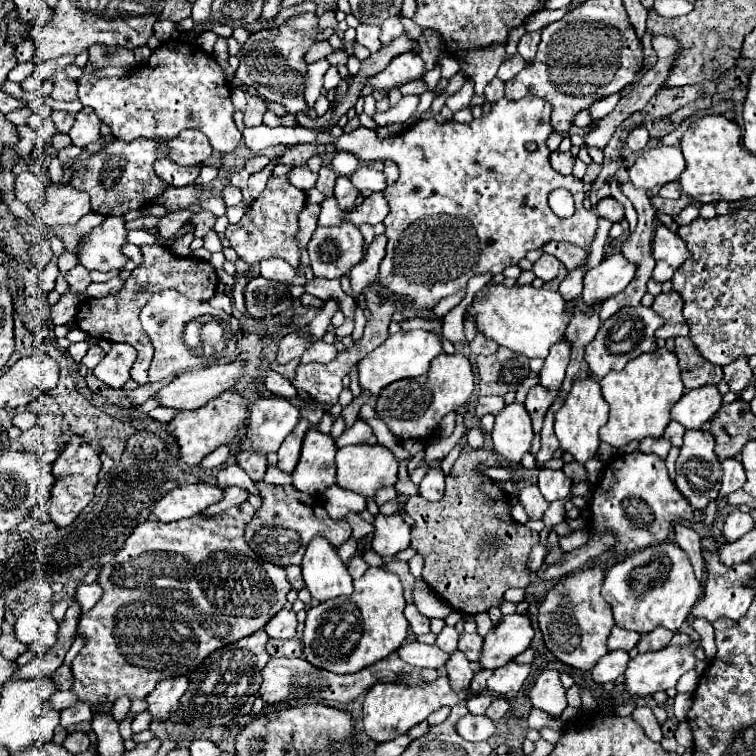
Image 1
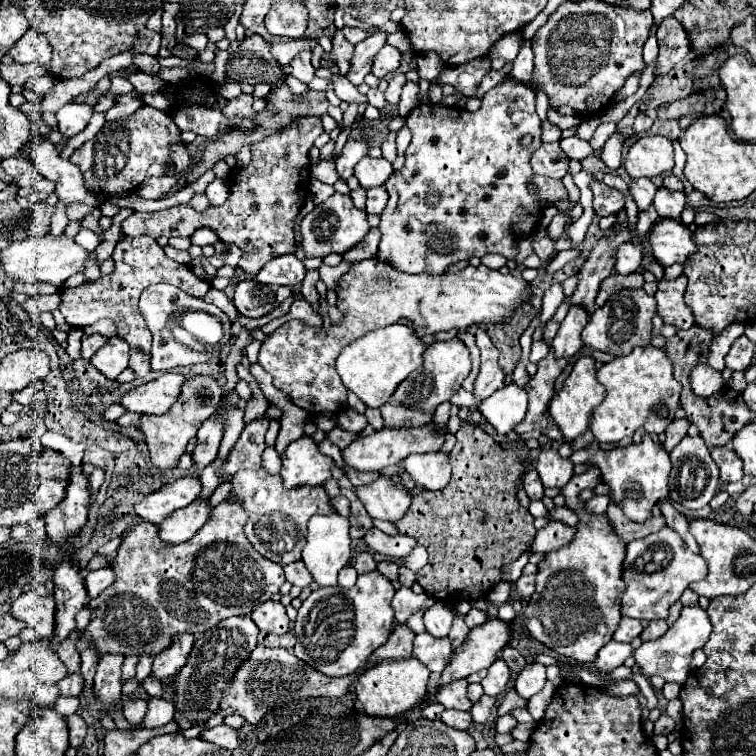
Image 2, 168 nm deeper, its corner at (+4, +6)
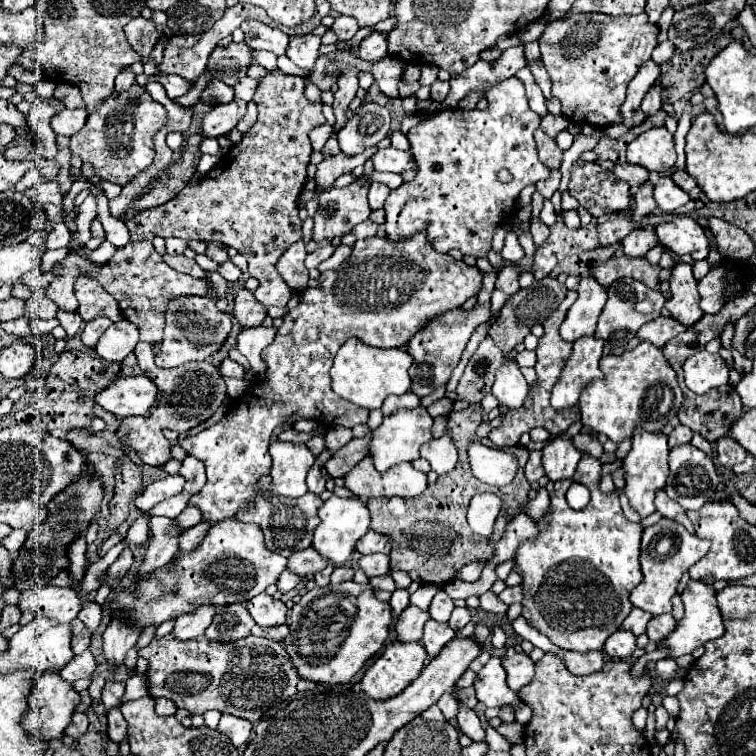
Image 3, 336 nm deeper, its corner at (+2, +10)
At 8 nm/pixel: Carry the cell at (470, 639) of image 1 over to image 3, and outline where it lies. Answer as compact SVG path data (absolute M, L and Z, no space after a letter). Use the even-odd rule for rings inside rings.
M456 607L456 609L452 611L452 617L450 617L448 625L450 625L454 631L458 631L458 629L462 629L468 621L470 621L470 611L468 611L466 607Z

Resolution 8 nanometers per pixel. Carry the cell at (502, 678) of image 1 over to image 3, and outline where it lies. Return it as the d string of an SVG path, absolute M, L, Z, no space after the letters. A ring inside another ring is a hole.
M492 657L476 675L474 681L476 699L486 707L502 707L511 705L515 709L517 720L523 726L532 717L532 710L520 702L518 695L508 689L506 685L506 671L502 669L502 663L498 657Z

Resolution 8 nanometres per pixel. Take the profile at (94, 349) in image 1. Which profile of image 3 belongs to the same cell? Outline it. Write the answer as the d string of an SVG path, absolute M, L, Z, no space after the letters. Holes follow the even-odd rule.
M96 317L96 319L88 321L86 327L84 327L84 331L82 331L82 341L84 341L84 345L94 347L96 341L100 339L100 335L102 335L110 325L112 325L112 321L110 321L108 317Z

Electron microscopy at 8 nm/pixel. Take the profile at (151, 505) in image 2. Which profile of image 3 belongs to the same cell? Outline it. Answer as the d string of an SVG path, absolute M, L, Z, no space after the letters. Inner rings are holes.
M168 475L164 479L158 479L142 489L142 493L134 499L134 505L142 511L148 513L156 503L178 495L184 489L184 477L182 475Z

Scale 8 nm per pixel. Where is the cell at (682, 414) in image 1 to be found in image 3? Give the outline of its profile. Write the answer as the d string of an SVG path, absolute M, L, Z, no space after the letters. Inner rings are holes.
M698 351L684 363L684 383L694 393L706 393L712 387L728 383L728 365L718 353Z

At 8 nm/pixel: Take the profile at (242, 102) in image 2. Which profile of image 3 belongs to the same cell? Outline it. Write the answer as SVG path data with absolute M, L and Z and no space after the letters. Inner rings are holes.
M234 99L232 103L216 105L210 113L204 115L202 119L202 133L206 137L220 137L230 133L238 121L246 113L246 103L242 99Z

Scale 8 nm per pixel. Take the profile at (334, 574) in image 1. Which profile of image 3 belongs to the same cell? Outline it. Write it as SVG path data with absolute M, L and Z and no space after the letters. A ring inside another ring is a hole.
M332 495L318 511L320 517L320 525L314 531L314 549L318 553L322 553L322 557L330 557L332 565L344 565L344 561L348 561L348 557L352 555L354 543L358 539L362 539L366 535L366 531L370 529L370 511L368 507L362 503L360 497L336 497Z

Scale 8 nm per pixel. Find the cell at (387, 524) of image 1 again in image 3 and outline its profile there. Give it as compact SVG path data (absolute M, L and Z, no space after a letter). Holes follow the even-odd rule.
M364 457L346 477L346 487L362 497L416 497L426 489L426 475L410 463L400 463L384 473L376 471L370 457Z

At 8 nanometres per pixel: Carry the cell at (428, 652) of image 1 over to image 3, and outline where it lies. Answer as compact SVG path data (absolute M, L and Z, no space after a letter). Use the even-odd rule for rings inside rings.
M428 619L424 625L424 637L422 637L422 645L428 651L428 657L436 657L442 647L454 637L454 631L450 629L448 623L438 623L434 619Z

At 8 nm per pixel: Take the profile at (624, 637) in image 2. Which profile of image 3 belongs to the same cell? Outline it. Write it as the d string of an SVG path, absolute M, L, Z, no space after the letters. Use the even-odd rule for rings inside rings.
M634 607L634 609L630 611L630 615L624 619L622 629L628 629L628 631L632 631L632 633L636 633L636 635L642 635L642 633L646 631L646 625L648 625L650 619L652 619L652 613Z

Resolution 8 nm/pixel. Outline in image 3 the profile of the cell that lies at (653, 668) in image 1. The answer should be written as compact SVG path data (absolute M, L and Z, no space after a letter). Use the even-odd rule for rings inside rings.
M690 581L686 585L686 589L682 591L682 601L684 601L684 617L680 619L678 627L674 629L674 633L670 637L666 637L658 647L662 647L664 643L668 643L670 647L670 657L676 659L680 655L686 655L686 653L692 653L696 647L702 647L706 641L710 639L718 639L724 635L724 623L722 623L722 615L720 615L720 609L718 609L718 603L716 603L716 589L708 583L702 583L702 581Z

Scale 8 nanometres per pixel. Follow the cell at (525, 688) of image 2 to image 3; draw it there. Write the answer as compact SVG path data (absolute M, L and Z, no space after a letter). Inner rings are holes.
M506 647L504 657L500 659L506 669L506 683L512 691L522 689L522 685L530 683L534 677L534 661L526 653L516 653L512 647Z

